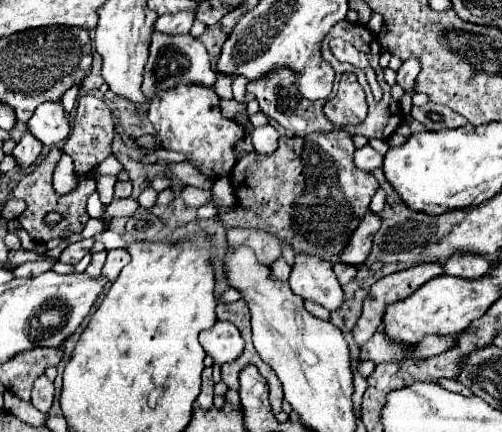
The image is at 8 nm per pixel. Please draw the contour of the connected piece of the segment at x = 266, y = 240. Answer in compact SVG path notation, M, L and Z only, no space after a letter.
M230 228L226 234L228 242L236 248L238 244L244 244L252 248L260 262L270 266L280 256L280 244L278 240L268 234L266 230L254 230L254 228Z

